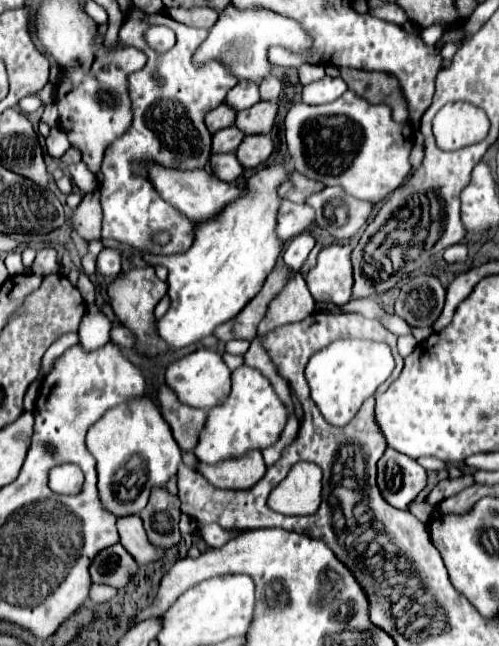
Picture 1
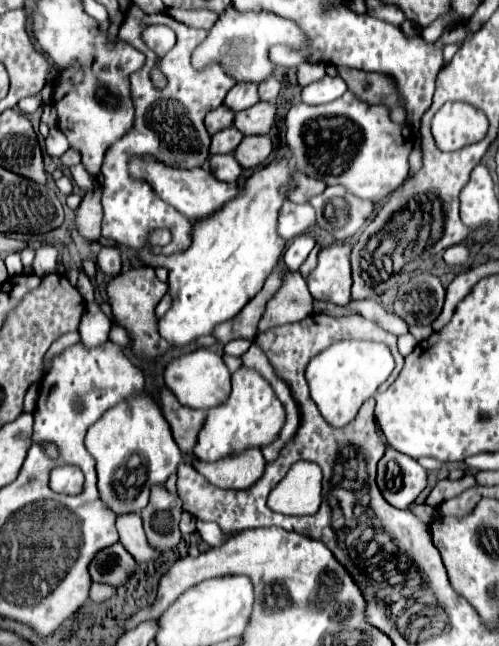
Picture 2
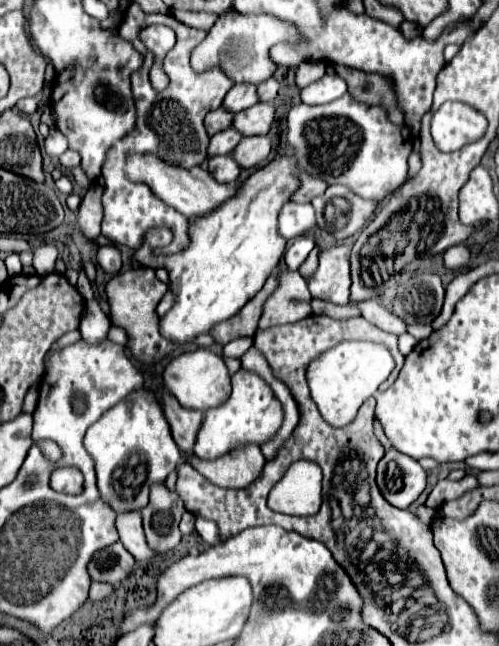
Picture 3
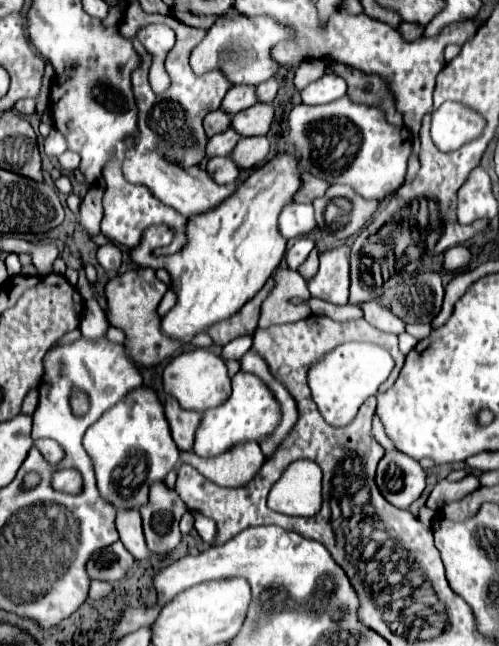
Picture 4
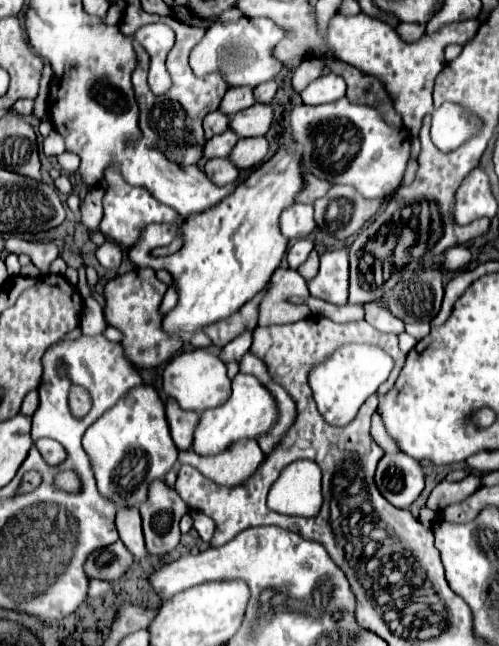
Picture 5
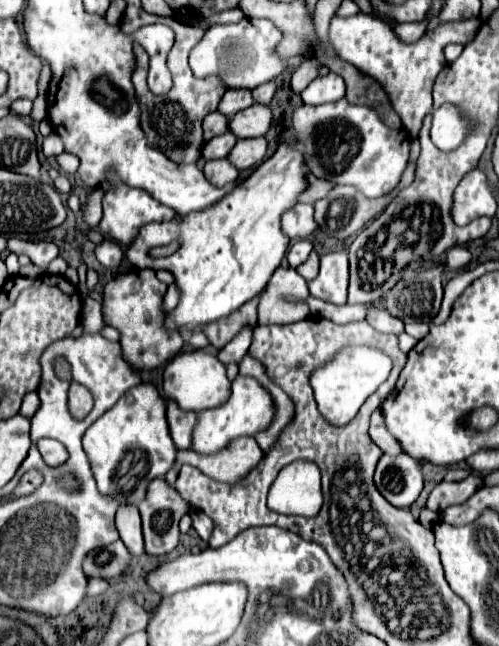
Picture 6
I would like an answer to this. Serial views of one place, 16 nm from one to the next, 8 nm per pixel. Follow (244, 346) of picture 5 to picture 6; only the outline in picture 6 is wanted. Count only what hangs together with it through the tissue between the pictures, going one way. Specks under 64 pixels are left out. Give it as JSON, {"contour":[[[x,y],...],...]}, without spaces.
{"contour":[[[244,326],[220,352],[218,352],[218,360],[222,364],[240,364],[240,360],[246,356],[248,348],[252,342],[252,328]]]}

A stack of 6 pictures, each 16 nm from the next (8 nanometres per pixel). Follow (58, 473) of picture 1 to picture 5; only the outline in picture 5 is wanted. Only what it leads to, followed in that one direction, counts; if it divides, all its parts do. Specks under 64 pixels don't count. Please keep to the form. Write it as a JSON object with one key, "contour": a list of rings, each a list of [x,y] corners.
{"contour":[[[62,472],[60,476],[58,476],[58,484],[60,484],[60,488],[64,488],[64,490],[68,490],[68,492],[76,492],[78,488],[80,488],[80,482],[78,482],[78,478],[70,472],[70,474],[66,474],[66,472]]]}

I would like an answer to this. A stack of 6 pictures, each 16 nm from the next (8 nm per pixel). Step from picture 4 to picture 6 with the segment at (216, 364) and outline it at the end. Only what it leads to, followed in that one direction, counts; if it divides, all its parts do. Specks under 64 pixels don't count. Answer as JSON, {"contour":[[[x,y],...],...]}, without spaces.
{"contour":[[[192,350],[178,354],[164,370],[164,396],[178,402],[180,408],[202,412],[224,404],[230,396],[230,380],[226,378],[226,366],[206,350]]]}

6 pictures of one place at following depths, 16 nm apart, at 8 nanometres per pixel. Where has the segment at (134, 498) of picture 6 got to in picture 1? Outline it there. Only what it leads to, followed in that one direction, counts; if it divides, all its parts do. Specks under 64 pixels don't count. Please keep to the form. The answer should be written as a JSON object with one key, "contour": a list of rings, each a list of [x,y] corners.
{"contour":[[[140,396],[132,404],[120,404],[120,408],[106,412],[88,430],[86,446],[96,458],[100,500],[116,516],[140,512],[148,502],[150,490],[154,486],[166,486],[182,462],[182,450],[172,438],[168,422],[148,396]]]}

